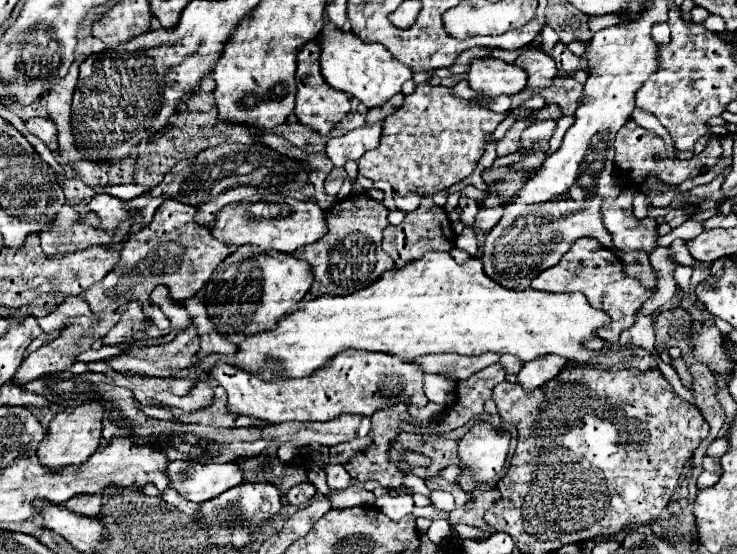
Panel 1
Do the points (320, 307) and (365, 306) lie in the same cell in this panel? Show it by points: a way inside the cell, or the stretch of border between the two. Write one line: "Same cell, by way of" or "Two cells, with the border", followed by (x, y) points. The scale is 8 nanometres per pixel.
Same cell, by way of (342, 304)

